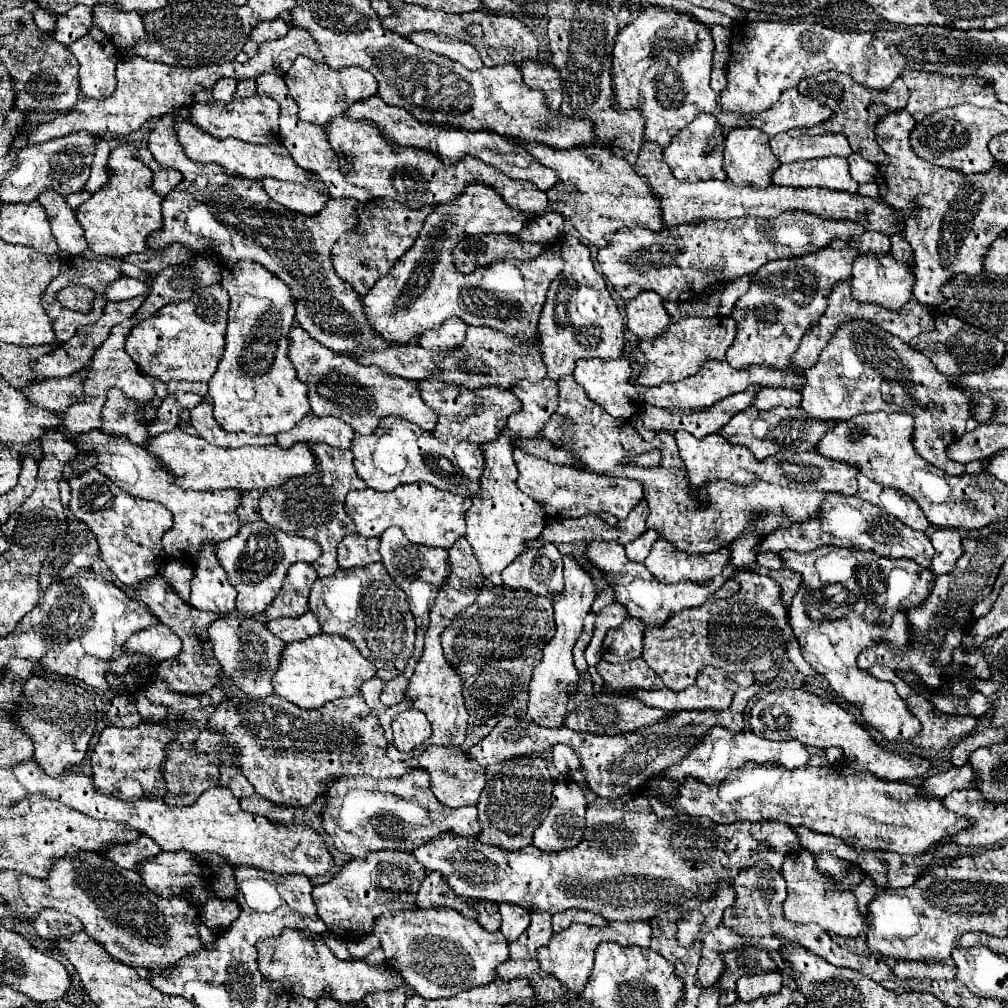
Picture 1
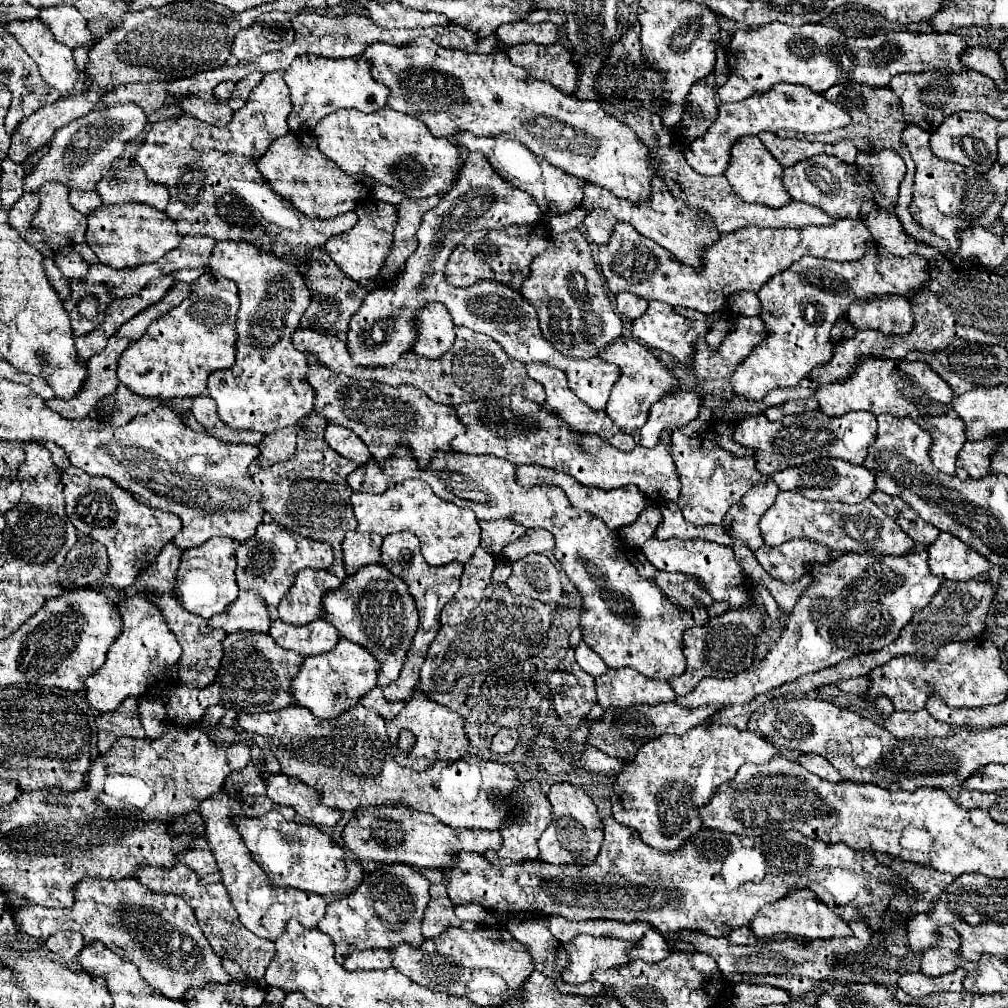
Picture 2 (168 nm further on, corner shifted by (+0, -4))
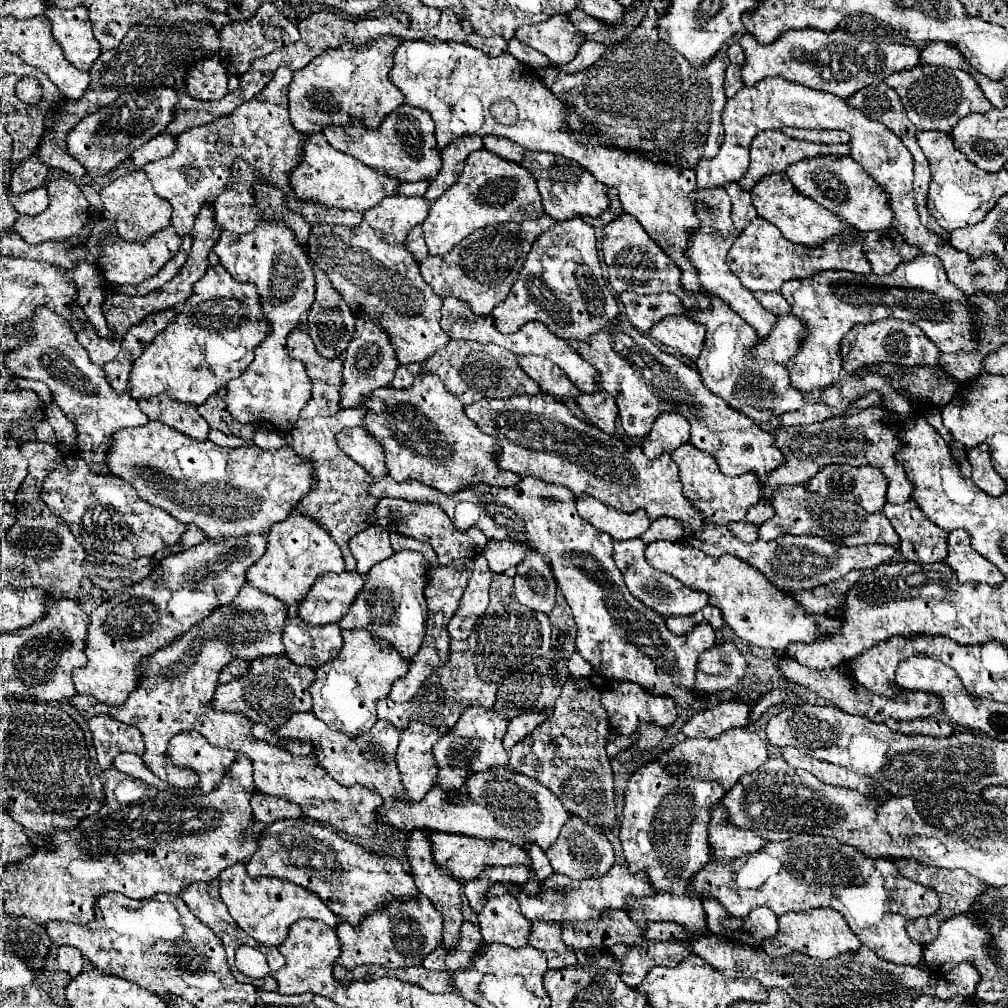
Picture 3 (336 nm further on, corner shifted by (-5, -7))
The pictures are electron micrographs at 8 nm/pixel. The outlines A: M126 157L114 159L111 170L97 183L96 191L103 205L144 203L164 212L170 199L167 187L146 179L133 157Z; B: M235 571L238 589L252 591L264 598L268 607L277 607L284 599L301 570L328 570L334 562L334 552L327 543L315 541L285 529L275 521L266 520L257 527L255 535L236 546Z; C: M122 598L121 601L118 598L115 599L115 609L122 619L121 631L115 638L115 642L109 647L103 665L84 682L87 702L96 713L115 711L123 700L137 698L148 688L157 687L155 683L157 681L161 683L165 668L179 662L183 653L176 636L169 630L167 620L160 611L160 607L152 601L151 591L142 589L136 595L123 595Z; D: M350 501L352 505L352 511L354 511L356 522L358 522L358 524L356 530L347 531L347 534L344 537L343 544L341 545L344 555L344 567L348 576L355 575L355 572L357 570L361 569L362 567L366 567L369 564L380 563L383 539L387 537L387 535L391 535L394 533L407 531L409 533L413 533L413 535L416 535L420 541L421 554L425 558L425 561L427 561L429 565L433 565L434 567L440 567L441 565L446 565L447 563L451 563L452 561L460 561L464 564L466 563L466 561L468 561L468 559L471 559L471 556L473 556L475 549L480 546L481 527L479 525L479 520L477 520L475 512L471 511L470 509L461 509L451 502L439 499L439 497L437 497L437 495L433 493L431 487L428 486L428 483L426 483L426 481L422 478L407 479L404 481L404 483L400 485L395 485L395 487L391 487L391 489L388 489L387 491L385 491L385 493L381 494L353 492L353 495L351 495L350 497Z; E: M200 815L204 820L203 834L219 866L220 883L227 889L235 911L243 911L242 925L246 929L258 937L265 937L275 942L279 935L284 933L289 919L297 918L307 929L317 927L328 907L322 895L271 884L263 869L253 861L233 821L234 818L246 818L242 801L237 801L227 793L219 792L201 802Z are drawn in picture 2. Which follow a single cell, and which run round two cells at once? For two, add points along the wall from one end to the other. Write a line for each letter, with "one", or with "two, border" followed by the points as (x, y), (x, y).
A: one
B: one
C: one
D: two, border (356, 529), (359, 533), (373, 533), (384, 537)
E: one

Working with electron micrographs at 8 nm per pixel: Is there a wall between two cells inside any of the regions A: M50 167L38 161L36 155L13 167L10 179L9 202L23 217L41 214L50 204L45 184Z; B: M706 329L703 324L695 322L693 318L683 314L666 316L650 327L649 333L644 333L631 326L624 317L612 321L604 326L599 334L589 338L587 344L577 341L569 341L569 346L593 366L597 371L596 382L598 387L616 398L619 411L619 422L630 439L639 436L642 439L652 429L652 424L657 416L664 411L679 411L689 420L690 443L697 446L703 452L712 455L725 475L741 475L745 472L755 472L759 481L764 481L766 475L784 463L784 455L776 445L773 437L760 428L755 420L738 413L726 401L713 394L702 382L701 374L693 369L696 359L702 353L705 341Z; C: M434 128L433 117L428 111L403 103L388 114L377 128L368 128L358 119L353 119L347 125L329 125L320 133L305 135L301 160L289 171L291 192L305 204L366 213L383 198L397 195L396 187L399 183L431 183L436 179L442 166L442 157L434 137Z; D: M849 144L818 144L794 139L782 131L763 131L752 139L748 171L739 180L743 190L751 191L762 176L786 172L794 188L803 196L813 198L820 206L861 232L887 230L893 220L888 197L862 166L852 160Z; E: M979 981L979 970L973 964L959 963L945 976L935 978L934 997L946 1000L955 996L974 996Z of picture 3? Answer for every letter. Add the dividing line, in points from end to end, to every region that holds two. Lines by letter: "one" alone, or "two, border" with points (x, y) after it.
A: two, border (44, 185), (24, 193), (10, 193)
B: two, border (649, 333), (648, 336), (653, 342), (674, 351), (693, 366)
C: two, border (322, 132), (325, 139), (335, 149), (361, 161), (376, 172), (393, 177), (398, 183)
D: two, border (849, 155), (829, 154), (804, 158), (793, 163), (786, 171)
E: one

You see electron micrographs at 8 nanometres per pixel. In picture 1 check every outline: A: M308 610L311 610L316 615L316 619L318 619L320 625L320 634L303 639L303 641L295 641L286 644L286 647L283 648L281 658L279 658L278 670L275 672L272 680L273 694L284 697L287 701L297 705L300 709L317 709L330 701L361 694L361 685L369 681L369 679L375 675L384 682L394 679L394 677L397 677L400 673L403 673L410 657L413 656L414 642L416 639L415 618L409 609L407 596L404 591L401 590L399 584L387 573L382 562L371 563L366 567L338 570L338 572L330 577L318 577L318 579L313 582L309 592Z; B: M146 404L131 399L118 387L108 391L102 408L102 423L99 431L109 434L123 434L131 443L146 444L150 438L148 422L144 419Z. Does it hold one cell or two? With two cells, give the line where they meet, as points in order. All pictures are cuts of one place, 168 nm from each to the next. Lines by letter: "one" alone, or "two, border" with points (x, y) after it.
A: two, border (320, 632), (341, 634), (347, 638), (374, 667), (376, 674)
B: one

